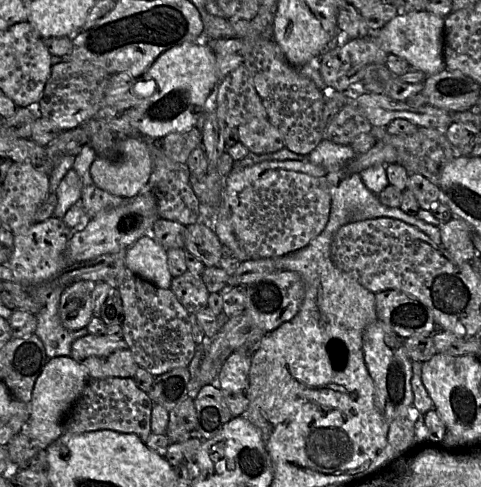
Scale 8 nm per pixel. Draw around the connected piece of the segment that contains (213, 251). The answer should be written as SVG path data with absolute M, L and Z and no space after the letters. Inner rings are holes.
M196 222L187 227L184 250L199 258L206 267L219 267L222 244L212 226Z

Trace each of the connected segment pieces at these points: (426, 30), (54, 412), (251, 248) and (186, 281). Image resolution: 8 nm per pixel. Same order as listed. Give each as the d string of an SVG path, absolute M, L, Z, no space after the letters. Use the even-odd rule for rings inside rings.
M428 11L398 14L387 25L369 35L379 42L387 52L404 58L411 67L423 71L427 76L434 75L445 68L444 48L444 18Z
M70 356L49 359L34 385L30 417L21 433L25 433L35 447L46 449L64 433L65 417L82 394L89 379L87 369Z
M308 160L263 161L263 162L254 164L252 166L249 166L249 167L237 168L237 169L235 169L235 161L234 161L234 167L233 167L231 173L224 179L223 204L224 204L224 207L226 207L227 210L229 211L229 218L232 222L238 243L239 243L240 247L243 249L243 251L250 258L278 258L278 257L287 255L289 253L295 252L297 250L300 250L300 249L306 247L316 236L318 236L324 230L324 228L326 227L327 222L329 220L330 209L331 209L331 187L330 187L330 184L328 182L327 173L325 171L325 169L322 168L321 166L318 166L318 165L315 165L315 164L309 162Z
M188 270L182 276L172 279L170 289L190 314L208 306L210 293L200 274Z

